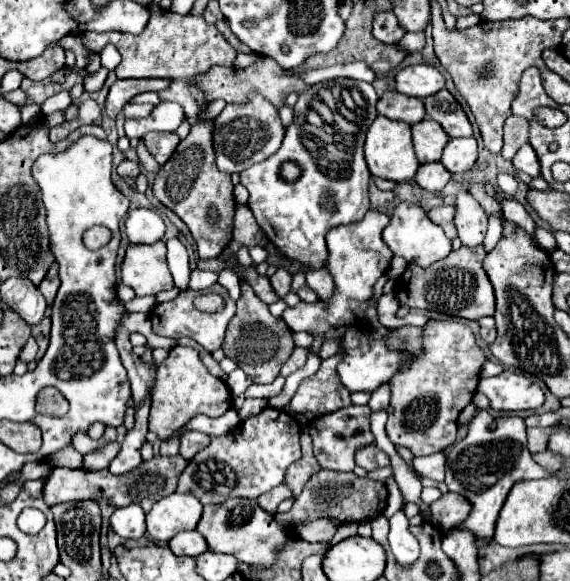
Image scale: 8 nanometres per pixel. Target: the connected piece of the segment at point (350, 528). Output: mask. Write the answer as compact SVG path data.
M343 523L343 525L339 525L335 537L329 541L329 547L335 545L335 543L339 543L339 541L343 541L343 539L347 539L347 537L357 535L357 525L359 525L359 523Z

